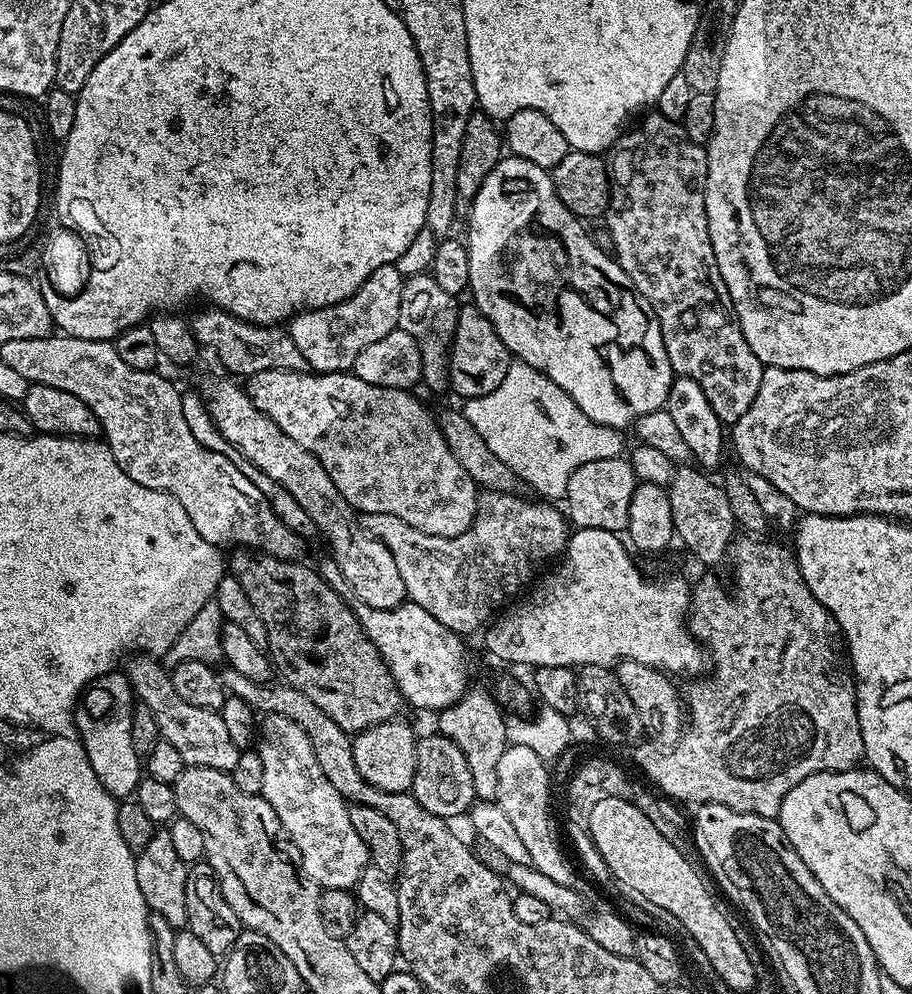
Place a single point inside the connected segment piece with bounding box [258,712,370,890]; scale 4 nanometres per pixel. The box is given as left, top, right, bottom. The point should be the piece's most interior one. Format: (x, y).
(315, 817)

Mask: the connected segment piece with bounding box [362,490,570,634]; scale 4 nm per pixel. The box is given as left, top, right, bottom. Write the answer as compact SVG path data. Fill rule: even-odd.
M481 491L476 502L476 517L472 519L471 526L462 534L458 534L457 536L431 536L422 530L418 530L414 526L410 526L406 522L402 522L402 518L398 518L394 514L374 514L373 512L367 513L367 515L363 517L362 527L365 532L369 532L372 536L377 536L386 546L386 550L390 550L390 554L394 554L394 563L398 565L398 574L402 574L402 582L404 583L404 590L407 599L413 604L422 606L422 610L426 610L426 614L434 614L434 618L438 618L438 622L442 622L444 628L449 628L452 632L457 634L465 634L464 632L472 632L475 628L481 627L480 629L483 629L485 625L493 619L494 613L497 609L501 606L507 605L509 603L507 600L510 599L524 583L527 585L529 581L531 581L533 577L535 577L537 573L545 567L543 564L546 563L547 560L553 559L552 561L555 561L557 557L563 553L564 547L568 544L570 524L566 519L565 513L561 511L561 509L560 512L556 509L559 507L557 507L555 503L536 502L540 504L531 504L530 501L523 500L523 498L518 495L519 494L513 494L511 492Z

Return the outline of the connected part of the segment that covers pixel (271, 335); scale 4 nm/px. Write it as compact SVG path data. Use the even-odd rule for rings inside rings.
M207 307L191 319L192 333L203 347L212 348L220 358L223 366L231 375L247 378L265 370L290 370L291 372L306 372L310 370L306 358L294 345L287 329L279 325L260 325L238 319L219 308Z

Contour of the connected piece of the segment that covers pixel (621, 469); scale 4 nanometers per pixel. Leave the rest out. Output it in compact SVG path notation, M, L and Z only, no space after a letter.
M620 456L602 458L602 462L586 462L586 466L578 466L578 470L570 474L564 495L566 505L568 504L567 519L576 528L623 533L628 526L630 498L634 498L637 483L631 463Z

